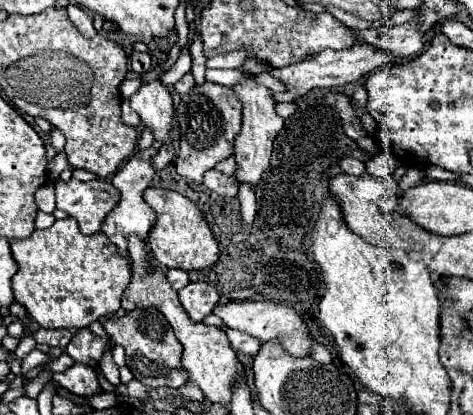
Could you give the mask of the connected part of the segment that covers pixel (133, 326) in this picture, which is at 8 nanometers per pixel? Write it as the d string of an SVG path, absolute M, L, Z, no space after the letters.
M141 307L125 313L119 321L105 323L105 331L111 337L115 345L121 345L127 355L127 367L131 369L133 377L141 381L143 385L149 385L153 389L169 387L179 389L187 383L187 375L181 367L181 345L173 335L171 325L161 315L159 309L153 307Z

